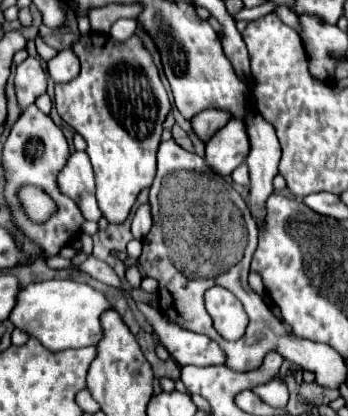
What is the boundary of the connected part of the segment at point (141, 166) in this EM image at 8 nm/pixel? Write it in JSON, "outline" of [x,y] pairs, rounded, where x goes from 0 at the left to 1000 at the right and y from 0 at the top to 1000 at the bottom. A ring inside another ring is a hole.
{"outline":[[[250,79],[204,108],[204,123],[233,147],[233,175],[204,200],[158,204],[158,257],[175,286],[250,339],[250,373],[273,406],[279,483],[296,522],[307,522],[313,536],[348,536],[371,517],[399,459],[434,450],[445,430],[445,368],[463,334],[463,300],[491,267],[491,248],[457,190],[440,137],[394,84],[371,89],[365,99],[330,99],[319,84]]]}

